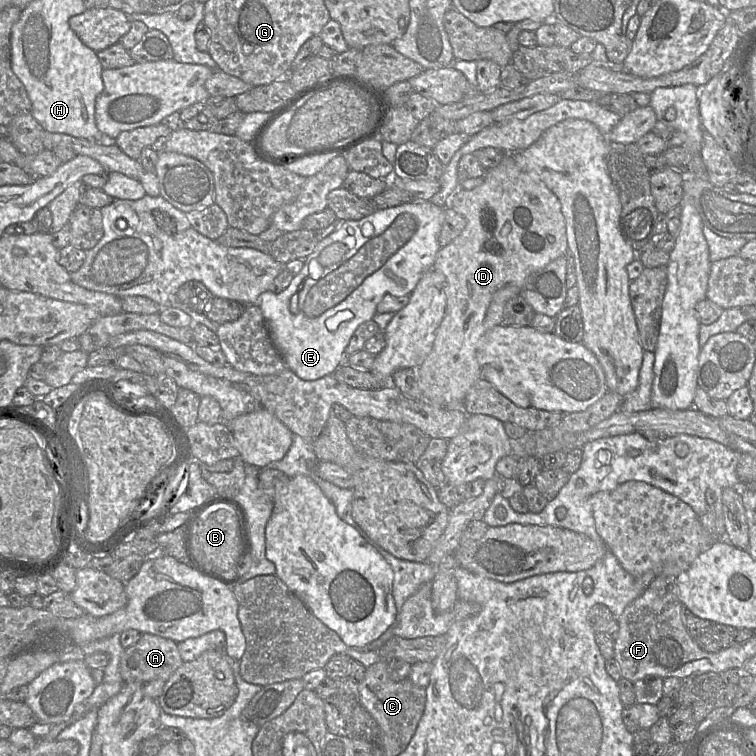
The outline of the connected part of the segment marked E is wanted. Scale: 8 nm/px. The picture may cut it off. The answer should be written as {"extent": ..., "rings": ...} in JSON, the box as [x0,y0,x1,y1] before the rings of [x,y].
{"extent":[259,200,444,381],"rings":[[[415,200],[398,206],[373,210],[360,220],[345,220],[333,233],[322,239],[305,259],[302,270],[280,293],[263,292],[259,306],[270,338],[288,369],[300,379],[311,381],[333,374],[345,360],[346,347],[355,330],[373,319],[377,305],[386,294],[410,295],[422,276],[433,269],[441,248],[439,234],[444,221],[444,207],[428,200]]]}

